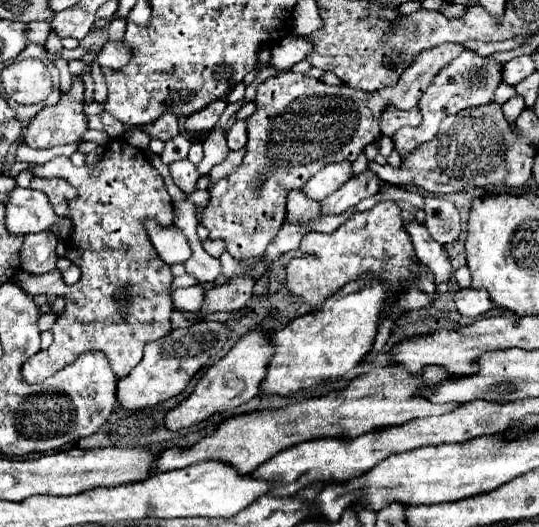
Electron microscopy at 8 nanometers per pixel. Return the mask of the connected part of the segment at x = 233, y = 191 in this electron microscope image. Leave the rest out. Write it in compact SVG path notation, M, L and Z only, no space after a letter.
M523 40L505 42L463 42L461 44L441 44L421 52L409 70L399 78L397 86L381 88L375 92L355 90L347 84L329 86L307 74L279 74L267 78L257 86L255 112L247 122L247 152L239 168L229 176L217 180L211 188L211 202L203 212L203 226L209 230L211 240L223 240L227 250L241 260L249 256L263 256L267 244L275 238L279 228L285 224L287 212L287 192L299 190L309 176L319 172L331 162L357 160L367 144L371 144L379 134L379 116L385 106L395 106L401 110L411 110L419 104L429 80L449 64L455 56L465 50L473 50L479 56L489 56L493 52L505 52L521 46Z

